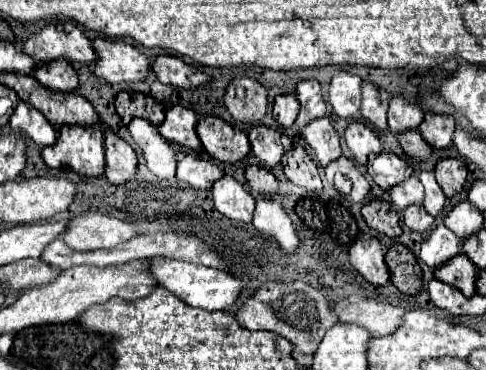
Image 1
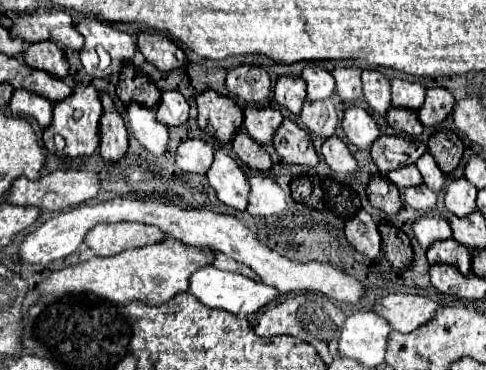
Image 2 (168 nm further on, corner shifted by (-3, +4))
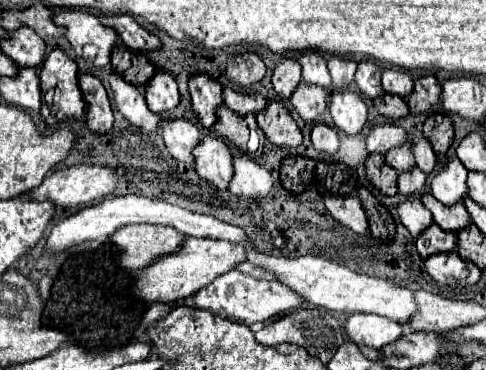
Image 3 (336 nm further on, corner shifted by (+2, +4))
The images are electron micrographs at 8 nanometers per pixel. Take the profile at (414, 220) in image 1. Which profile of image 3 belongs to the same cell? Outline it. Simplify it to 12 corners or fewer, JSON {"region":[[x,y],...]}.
{"region":[[414,166],[398,176],[402,196],[420,196],[426,174]]}

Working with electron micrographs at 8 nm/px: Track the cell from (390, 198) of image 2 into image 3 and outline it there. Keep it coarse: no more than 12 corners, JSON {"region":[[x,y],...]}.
{"region":[[370,154],[366,176],[374,188],[394,196],[398,174],[382,154]]}

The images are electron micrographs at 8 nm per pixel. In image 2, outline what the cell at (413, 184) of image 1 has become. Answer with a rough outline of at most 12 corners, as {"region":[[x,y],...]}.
{"region":[[415,164],[387,174],[399,190],[423,184]]}

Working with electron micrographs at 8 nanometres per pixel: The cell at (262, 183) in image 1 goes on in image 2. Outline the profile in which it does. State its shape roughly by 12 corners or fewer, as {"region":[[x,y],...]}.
{"region":[[243,128],[233,136],[235,154],[253,170],[269,172],[271,158]]}

